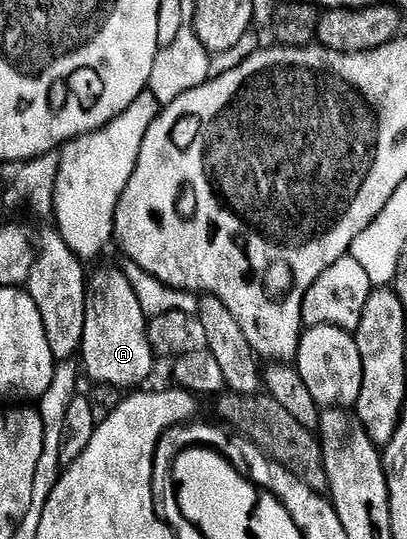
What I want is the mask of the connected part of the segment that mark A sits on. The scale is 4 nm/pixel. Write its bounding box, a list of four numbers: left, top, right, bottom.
[80,270,156,386]

